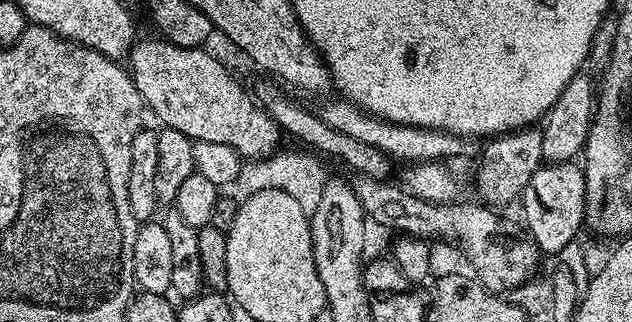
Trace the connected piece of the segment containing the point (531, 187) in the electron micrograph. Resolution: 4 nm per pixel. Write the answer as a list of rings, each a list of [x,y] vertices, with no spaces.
[[[575,161],[541,164],[534,176],[530,176],[530,184],[526,184],[522,195],[524,222],[532,241],[545,255],[556,256],[568,244],[577,241],[576,233],[585,225],[585,196],[584,172]]]

